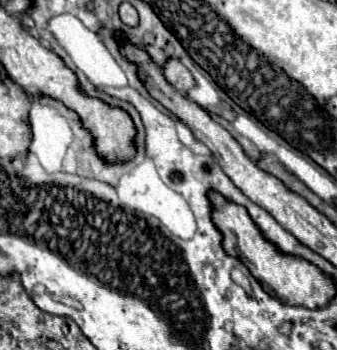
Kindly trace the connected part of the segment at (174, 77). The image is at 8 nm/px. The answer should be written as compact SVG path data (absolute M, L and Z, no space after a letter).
M167 58L167 62L163 64L161 70L163 70L165 80L181 94L187 94L187 90L195 86L195 80L193 80L191 72L177 58Z

